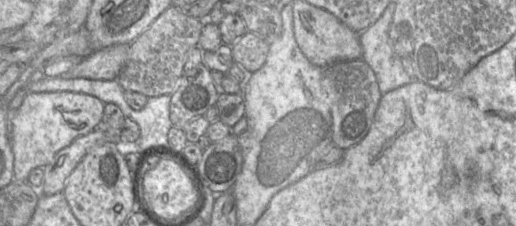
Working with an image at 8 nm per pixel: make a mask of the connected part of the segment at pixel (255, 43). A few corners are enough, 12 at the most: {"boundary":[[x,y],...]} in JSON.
{"boundary":[[248,31],[231,45],[250,73],[265,64],[269,45]]}

